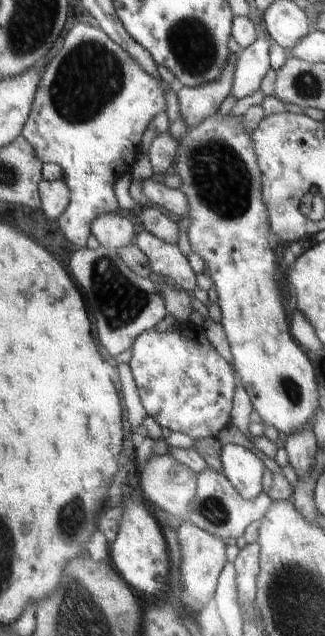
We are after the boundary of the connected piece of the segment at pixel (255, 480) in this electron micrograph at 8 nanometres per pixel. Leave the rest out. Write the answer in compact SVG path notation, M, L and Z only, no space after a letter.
M224 444L220 462L222 474L237 487L238 494L246 500L254 500L262 492L262 474L266 470L262 459L249 448L238 444Z

